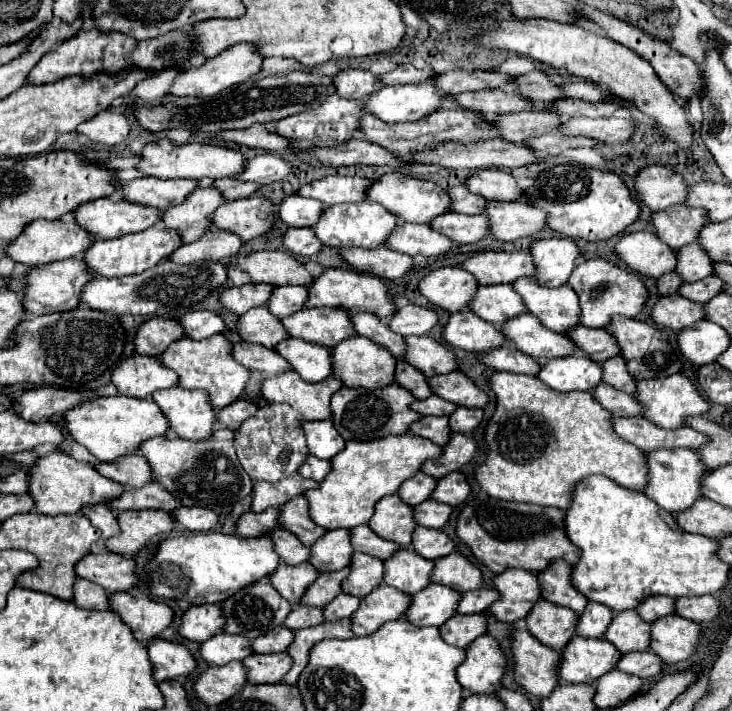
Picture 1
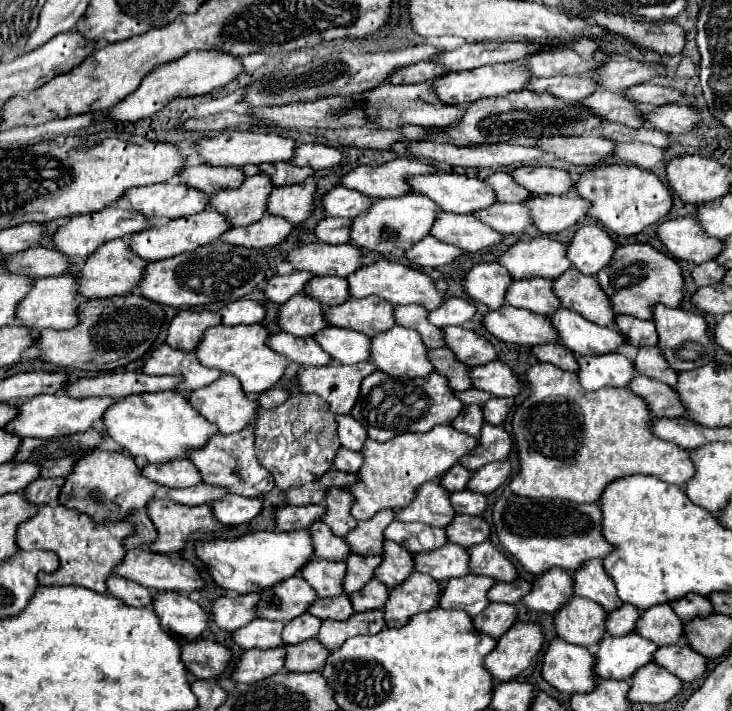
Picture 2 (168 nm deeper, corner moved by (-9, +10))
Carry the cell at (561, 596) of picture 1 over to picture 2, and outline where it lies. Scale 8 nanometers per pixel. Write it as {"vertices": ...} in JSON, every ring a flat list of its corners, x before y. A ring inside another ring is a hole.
{"vertices":[[590,559,572,573,574,595,592,599,606,611,612,611,616,609,616,605,622,605,622,601,616,597,616,587,600,565,600,559]]}

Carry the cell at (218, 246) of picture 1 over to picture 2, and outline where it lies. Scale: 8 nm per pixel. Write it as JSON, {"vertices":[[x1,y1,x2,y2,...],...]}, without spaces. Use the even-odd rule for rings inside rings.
{"vertices":[[266,215,266,217,262,217,260,221,256,221,252,225,234,227,234,229,226,231,218,241,230,243,230,245,238,245,238,247,264,249,264,247,276,245,282,239,286,239,292,229,294,229,294,225,290,225,282,217]]}

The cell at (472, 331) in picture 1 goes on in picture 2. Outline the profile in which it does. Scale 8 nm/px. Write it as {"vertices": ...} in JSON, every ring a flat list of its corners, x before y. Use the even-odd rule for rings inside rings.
{"vertices":[[502,305,496,311,488,311,482,319,486,331,504,341,516,345,540,345,540,343,556,343,556,333,544,315,528,313,524,309,516,309,510,305]]}

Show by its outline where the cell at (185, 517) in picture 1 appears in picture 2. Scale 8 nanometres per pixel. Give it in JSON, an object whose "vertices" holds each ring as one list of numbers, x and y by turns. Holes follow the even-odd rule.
{"vertices":[[224,495,218,501,210,503,214,517,222,525,238,525,254,519,262,511,262,499,260,497,242,497,242,495]]}

